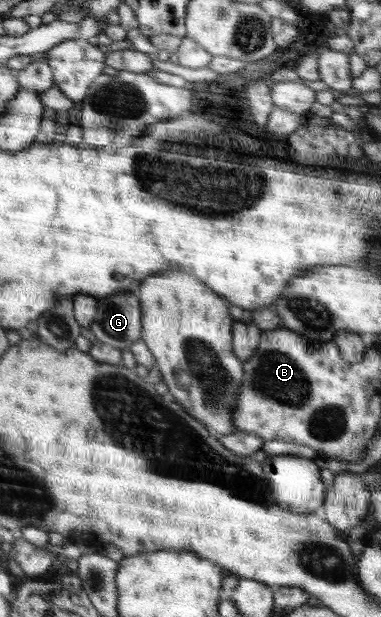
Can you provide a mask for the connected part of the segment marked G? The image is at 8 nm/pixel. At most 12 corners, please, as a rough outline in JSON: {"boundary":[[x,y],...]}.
{"boundary":[[133,292],[97,298],[89,329],[98,341],[130,349],[141,338]]}

